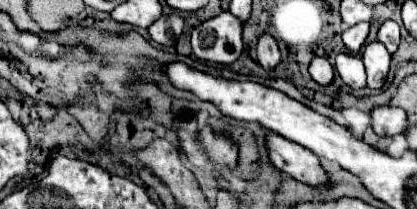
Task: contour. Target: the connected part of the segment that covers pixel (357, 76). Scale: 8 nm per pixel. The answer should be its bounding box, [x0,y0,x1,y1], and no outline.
[335,54,365,88]

